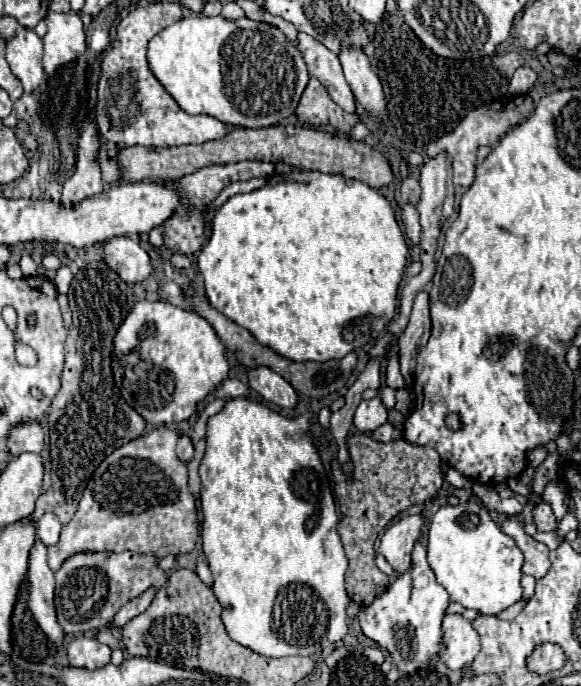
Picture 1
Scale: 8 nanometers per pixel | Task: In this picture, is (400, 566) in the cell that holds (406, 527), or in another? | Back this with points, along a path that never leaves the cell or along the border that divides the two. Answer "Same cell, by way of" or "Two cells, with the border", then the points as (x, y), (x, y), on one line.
Same cell, by way of (394, 547)

